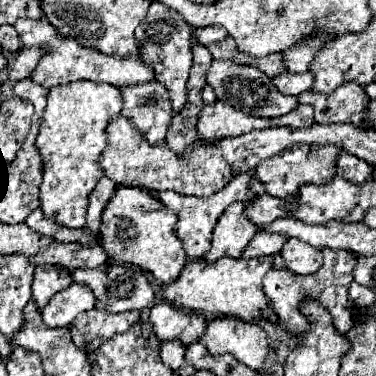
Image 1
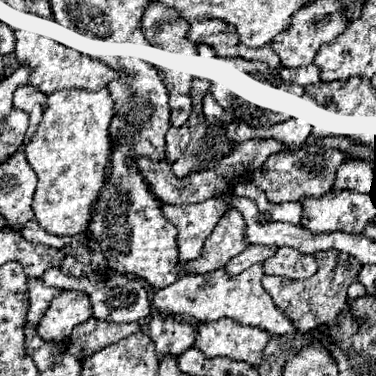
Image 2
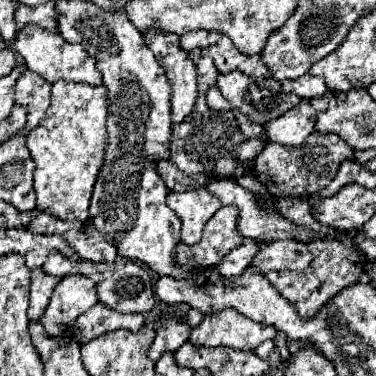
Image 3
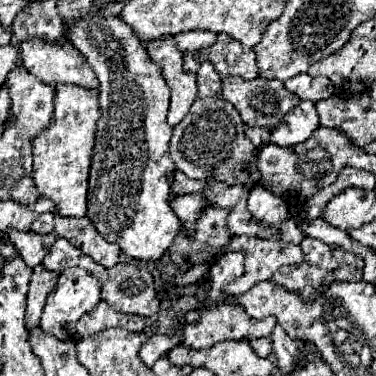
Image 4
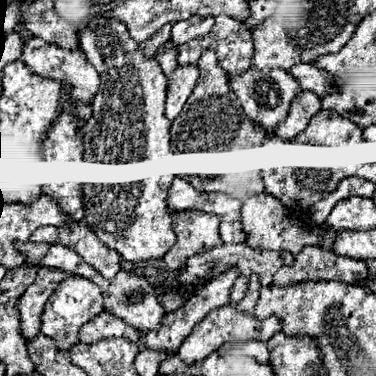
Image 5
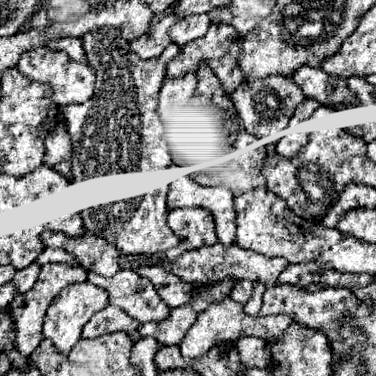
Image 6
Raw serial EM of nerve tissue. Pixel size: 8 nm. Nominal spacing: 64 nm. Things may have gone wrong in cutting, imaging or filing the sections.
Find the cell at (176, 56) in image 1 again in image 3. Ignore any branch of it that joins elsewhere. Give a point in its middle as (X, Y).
(165, 46)

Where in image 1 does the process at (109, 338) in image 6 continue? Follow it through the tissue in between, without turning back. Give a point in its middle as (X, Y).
(131, 362)

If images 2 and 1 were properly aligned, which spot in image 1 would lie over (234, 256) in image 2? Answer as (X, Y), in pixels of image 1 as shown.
(236, 248)

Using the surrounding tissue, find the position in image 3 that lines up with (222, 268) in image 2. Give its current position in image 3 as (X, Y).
(224, 260)

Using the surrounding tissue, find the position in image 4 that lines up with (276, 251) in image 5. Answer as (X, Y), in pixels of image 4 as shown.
(276, 245)

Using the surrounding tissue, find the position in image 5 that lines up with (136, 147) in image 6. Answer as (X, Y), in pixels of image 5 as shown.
(139, 150)

